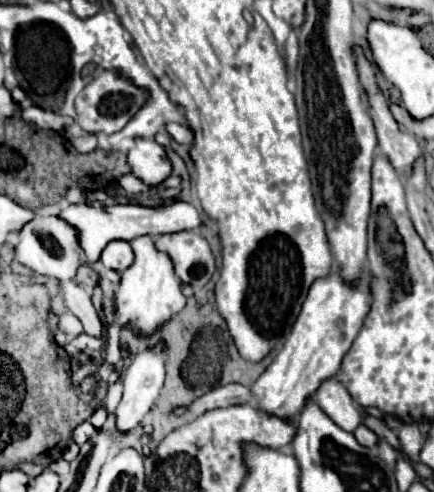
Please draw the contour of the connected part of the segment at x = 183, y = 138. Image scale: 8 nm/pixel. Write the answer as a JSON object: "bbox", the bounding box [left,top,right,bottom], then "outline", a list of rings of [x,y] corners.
{"bbox":[166,122,192,144],"outline":[[[168,122],[166,124],[166,132],[172,136],[172,140],[176,140],[178,144],[190,144],[192,142],[192,132],[190,128],[176,124],[176,122]]]}

